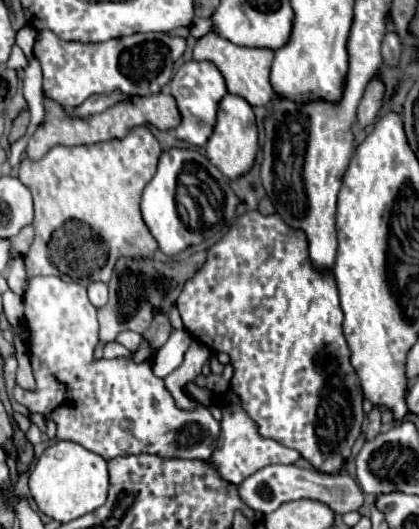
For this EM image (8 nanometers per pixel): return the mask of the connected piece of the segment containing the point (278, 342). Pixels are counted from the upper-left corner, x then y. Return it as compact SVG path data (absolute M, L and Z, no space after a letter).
M250 210L250 212L242 214L234 222L234 226L228 230L228 234L222 236L216 244L212 244L206 250L206 262L202 264L200 270L196 270L196 274L192 278L188 278L176 306L178 306L178 312L182 316L186 332L194 340L206 344L212 352L226 352L230 356L230 364L234 368L234 374L232 374L232 380L230 380L230 390L240 398L242 408L256 422L258 434L262 438L270 438L270 440L276 440L282 446L298 450L302 454L302 458L312 462L320 472L336 474L342 468L342 464L346 462L346 456L350 456L350 450L352 450L356 438L360 436L360 426L362 426L362 420L364 420L364 410L362 410L364 394L362 394L360 380L358 380L358 376L356 376L356 372L350 364L348 342L342 334L344 314L342 314L342 308L340 308L334 274L332 274L332 270L318 270L312 264L310 254L308 254L306 234L302 234L302 230L294 230L292 226L286 226L286 222L282 220L280 214L264 216L258 210Z

